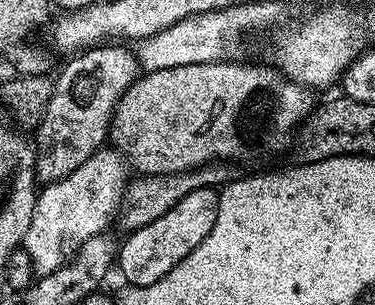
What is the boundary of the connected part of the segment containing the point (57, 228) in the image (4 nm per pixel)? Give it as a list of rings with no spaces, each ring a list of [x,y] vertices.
[[[114,147],[92,151],[91,157],[73,174],[50,181],[35,198],[33,222],[25,241],[27,256],[40,277],[48,275],[68,263],[81,250],[83,243],[94,235],[106,233],[112,226],[115,211],[120,211],[129,185],[129,164],[123,152]]]

